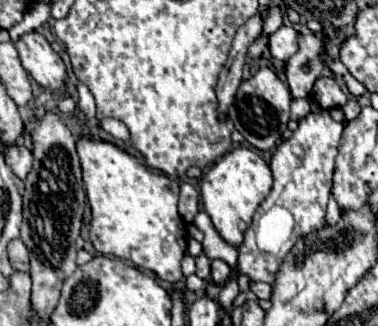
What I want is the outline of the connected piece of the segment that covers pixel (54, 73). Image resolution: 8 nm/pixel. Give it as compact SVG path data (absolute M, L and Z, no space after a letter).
M29 32L17 40L17 50L21 56L23 68L31 74L31 78L47 88L61 90L65 86L67 68L57 52L53 52L51 44L37 32Z

